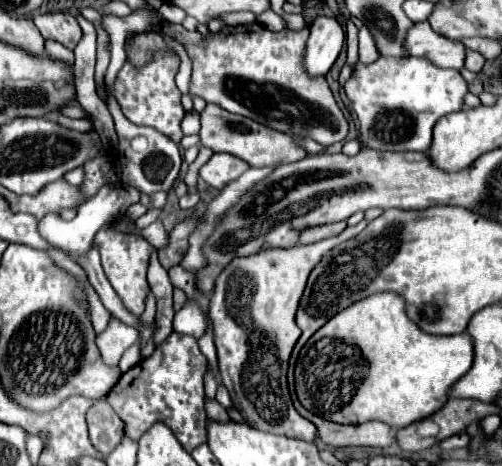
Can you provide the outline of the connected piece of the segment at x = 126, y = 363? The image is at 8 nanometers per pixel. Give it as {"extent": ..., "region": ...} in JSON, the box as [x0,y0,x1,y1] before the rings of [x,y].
{"extent":[119,338,141,373],"region":[[[138,338],[137,341],[124,352],[119,361],[119,368],[122,373],[127,372],[127,370],[131,369],[141,360],[139,345],[140,339]]]}

